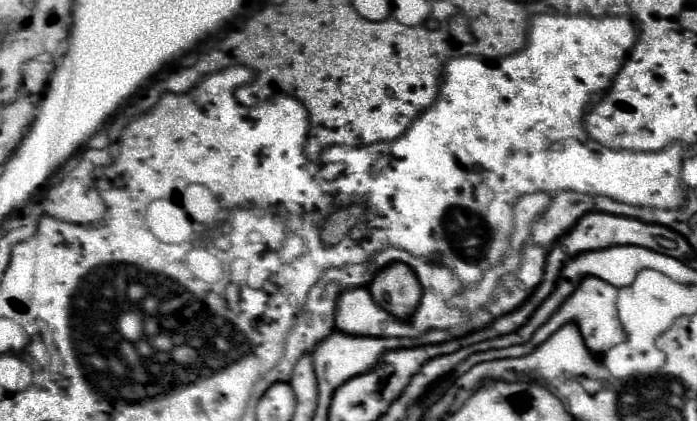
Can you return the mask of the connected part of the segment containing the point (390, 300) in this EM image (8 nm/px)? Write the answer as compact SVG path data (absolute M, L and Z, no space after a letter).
M391 264L377 272L369 284L373 300L399 320L409 320L419 306L421 286L413 270L405 264Z

